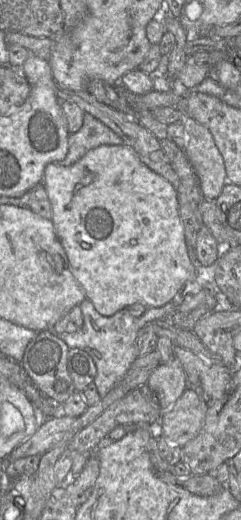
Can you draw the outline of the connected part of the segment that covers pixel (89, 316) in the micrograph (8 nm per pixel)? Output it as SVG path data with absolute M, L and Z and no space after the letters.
M85 298L79 306L83 316L82 328L75 333L57 336L66 343L69 349L82 349L92 357L97 368L93 383L101 398L121 381L131 364L138 358L136 338L139 330L153 321L170 317L177 310L177 306L169 302L161 307L148 307L140 317L132 316L127 308L123 308L112 316L103 316L96 311L89 299Z

